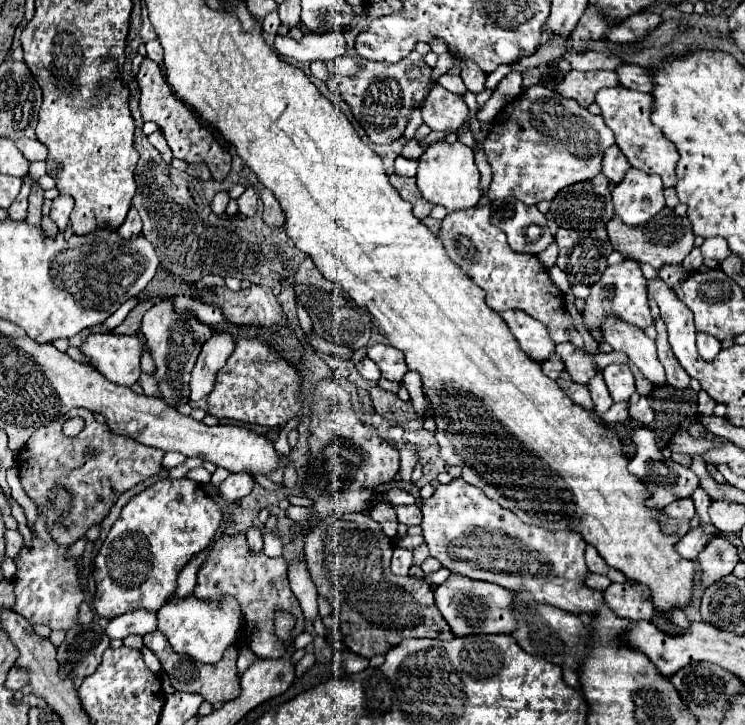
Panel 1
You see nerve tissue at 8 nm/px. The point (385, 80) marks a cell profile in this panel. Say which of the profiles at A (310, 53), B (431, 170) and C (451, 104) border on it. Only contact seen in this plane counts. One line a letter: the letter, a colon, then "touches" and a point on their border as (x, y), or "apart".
A: touches (337, 57)
B: apart
C: touches (427, 93)

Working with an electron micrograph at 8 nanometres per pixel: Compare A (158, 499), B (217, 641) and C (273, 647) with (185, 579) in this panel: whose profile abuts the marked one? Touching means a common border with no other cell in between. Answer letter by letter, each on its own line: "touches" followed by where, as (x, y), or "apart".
A: touches (184, 566)
B: touches (183, 596)
C: touches (197, 570)

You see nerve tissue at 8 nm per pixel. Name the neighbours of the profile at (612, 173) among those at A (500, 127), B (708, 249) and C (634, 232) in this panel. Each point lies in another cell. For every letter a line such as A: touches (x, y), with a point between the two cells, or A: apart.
A: touches (603, 155)
B: apart
C: apart

